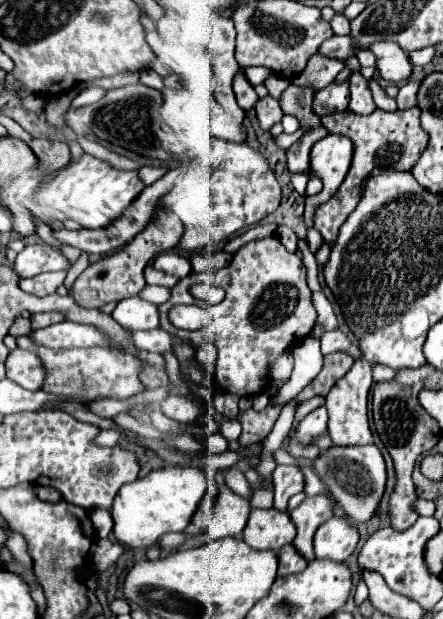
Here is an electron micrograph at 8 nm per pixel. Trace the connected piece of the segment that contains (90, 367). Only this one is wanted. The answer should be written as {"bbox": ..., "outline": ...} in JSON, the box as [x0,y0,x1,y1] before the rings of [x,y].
{"bbox":[43,348,147,402],"outline":[[[43,348],[43,364],[47,368],[47,388],[43,390],[49,394],[73,396],[77,400],[91,402],[97,398],[127,400],[147,390],[139,380],[139,372],[143,366],[141,360],[111,348],[71,348],[67,352],[55,352],[53,348]]]}

